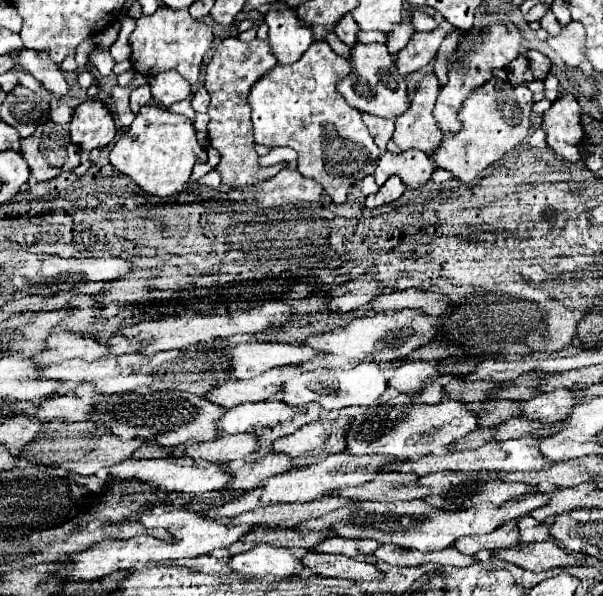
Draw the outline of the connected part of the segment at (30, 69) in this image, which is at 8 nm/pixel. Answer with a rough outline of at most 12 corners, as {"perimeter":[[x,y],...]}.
{"perimeter":[[16,52],[16,64],[58,98],[68,96],[64,72],[48,52]]}

